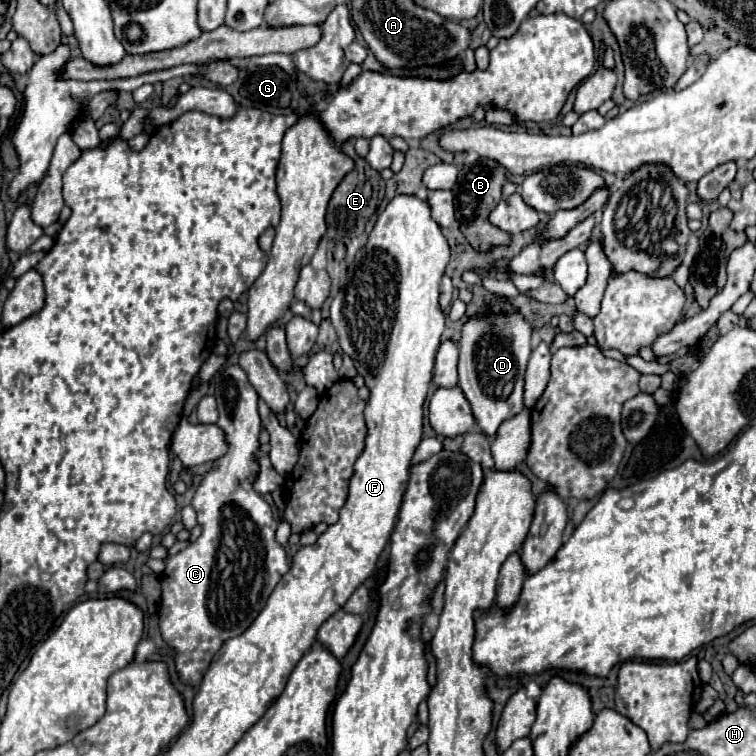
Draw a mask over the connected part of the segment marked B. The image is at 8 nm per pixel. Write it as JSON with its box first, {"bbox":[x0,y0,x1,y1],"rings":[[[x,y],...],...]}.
{"bbox":[452,157,512,253],"rings":[[[480,157],[478,161],[470,161],[460,167],[458,171],[458,183],[452,189],[456,199],[456,219],[460,223],[460,231],[464,239],[472,245],[478,253],[490,253],[492,247],[508,247],[512,243],[510,235],[494,227],[486,215],[496,207],[496,203],[502,199],[502,185],[506,181],[506,169],[492,159]]]}

